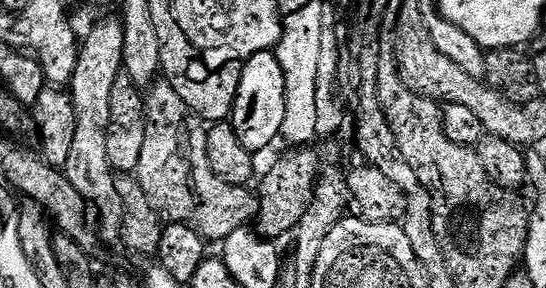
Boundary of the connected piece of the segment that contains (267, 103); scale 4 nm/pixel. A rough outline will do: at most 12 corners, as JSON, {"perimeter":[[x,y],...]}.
{"perimeter":[[275,51],[243,65],[230,122],[248,152],[277,142],[287,116]]}

